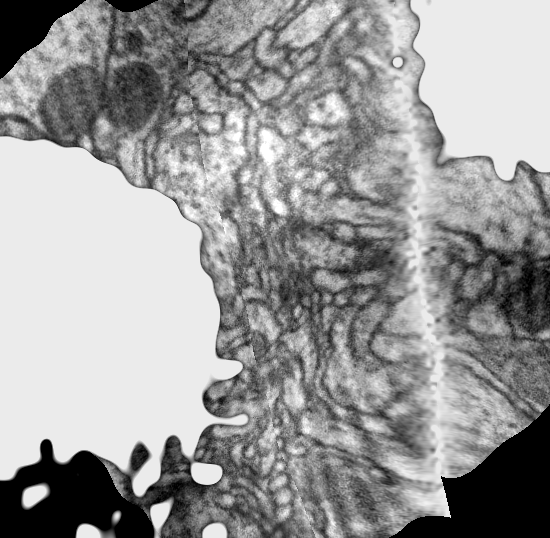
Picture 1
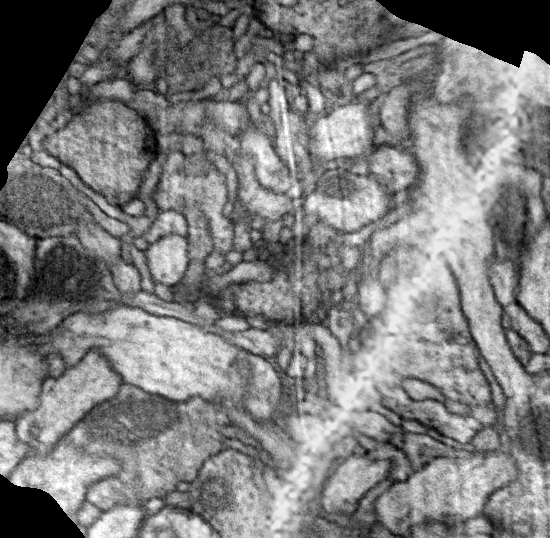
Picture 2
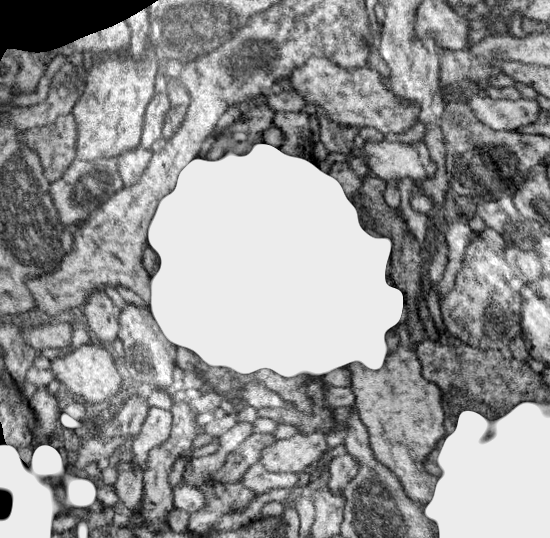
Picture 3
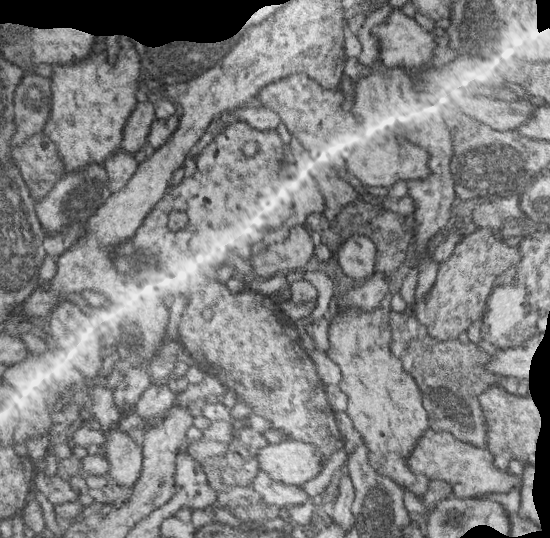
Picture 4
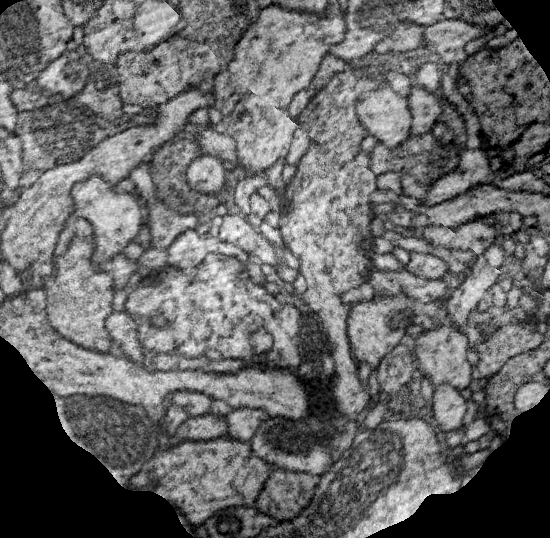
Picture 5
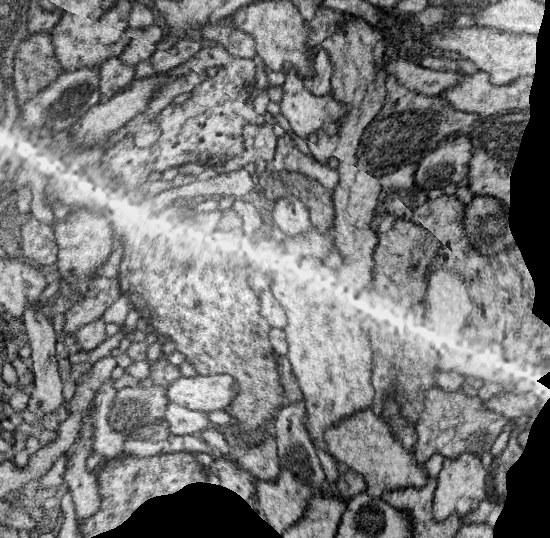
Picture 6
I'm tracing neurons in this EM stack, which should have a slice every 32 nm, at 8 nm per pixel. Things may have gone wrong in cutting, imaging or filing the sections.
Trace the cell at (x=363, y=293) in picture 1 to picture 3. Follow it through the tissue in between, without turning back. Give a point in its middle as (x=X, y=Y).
(x=262, y=426)

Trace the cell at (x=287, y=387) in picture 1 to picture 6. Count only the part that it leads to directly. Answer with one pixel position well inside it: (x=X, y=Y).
(x=91, y=336)

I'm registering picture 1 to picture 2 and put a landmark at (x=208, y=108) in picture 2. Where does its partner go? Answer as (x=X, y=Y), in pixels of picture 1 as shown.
(x=324, y=437)

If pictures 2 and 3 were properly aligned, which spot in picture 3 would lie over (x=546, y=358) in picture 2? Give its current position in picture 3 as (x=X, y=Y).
(x=169, y=90)

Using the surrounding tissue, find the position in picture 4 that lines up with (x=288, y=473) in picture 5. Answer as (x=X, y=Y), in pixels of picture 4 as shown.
(x=58, y=176)

